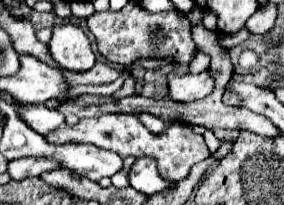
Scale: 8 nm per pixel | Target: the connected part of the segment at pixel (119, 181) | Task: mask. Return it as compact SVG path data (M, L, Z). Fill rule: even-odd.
M128 158L126 160L124 159L123 169L111 177L112 185L114 185L117 188L123 188L123 187L129 186L128 172L131 166L133 165L133 163L129 163L127 160L131 161L132 159L131 158L130 159Z

